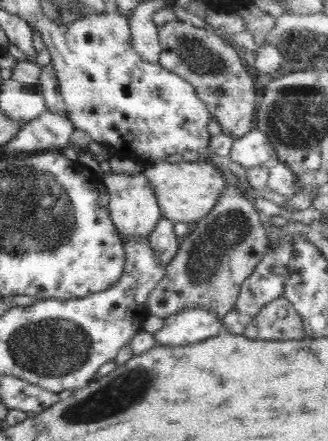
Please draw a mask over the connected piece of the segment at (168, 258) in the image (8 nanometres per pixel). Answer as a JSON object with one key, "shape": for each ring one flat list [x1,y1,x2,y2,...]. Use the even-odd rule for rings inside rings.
{"shape":[[162,216,148,238,158,263,164,268,170,265,174,254,178,252,180,238,174,233,174,225,174,222]]}

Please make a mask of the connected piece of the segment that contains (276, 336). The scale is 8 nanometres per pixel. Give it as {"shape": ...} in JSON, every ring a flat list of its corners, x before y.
{"shape":[[284,296,264,306,244,328,242,335,265,341,295,341,306,337,300,313]]}

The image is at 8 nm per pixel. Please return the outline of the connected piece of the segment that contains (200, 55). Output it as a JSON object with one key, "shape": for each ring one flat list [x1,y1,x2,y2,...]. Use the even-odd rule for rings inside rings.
{"shape":[[178,19,160,26,158,38,162,48,159,64,186,79,195,88,210,115,222,128,226,128,235,139,255,129,256,101,260,91,254,85,255,79,246,71,242,52,237,46,209,29,199,29]]}

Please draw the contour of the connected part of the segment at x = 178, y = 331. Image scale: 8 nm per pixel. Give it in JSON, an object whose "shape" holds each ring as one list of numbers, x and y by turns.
{"shape":[[188,307,164,318,162,328,156,334,156,344,184,346,216,336,223,321,212,311,202,307]]}

